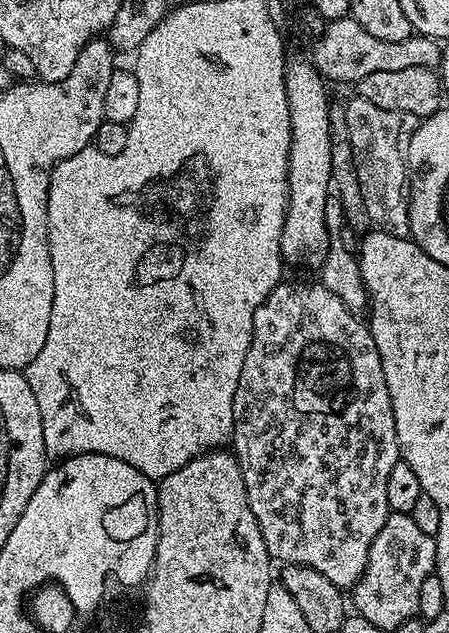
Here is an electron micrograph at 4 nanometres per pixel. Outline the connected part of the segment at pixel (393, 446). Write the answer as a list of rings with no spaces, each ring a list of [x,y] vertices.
[[[280,281],[273,288],[253,317],[253,337],[249,341],[249,353],[245,353],[245,365],[241,365],[241,381],[237,381],[237,393],[233,393],[235,429],[231,433],[230,442],[235,443],[233,454],[245,481],[249,509],[253,509],[253,517],[257,517],[265,549],[272,560],[279,562],[280,559],[280,564],[283,565],[309,565],[309,569],[317,569],[317,573],[329,577],[329,581],[333,581],[333,585],[340,589],[351,589],[363,575],[365,565],[369,561],[369,545],[373,545],[373,537],[381,533],[381,525],[385,525],[387,520],[389,508],[385,497],[385,484],[389,481],[393,465],[401,459],[397,429],[393,421],[393,405],[389,401],[389,385],[385,385],[381,353],[377,353],[370,326],[364,320],[362,323],[359,320],[362,318],[349,310],[341,301],[341,297],[333,297],[333,293],[329,293],[329,289],[325,289],[322,282],[287,282]]]

